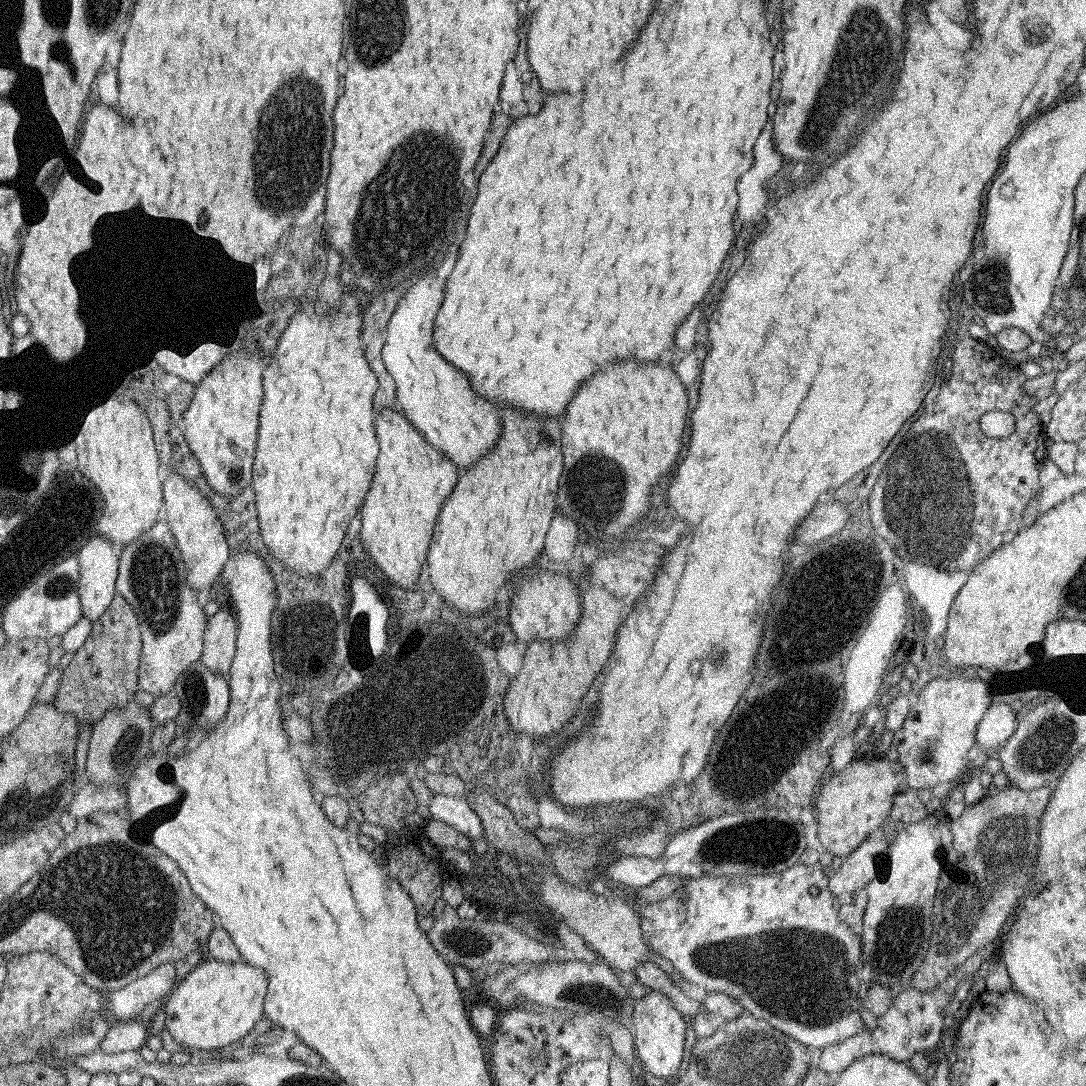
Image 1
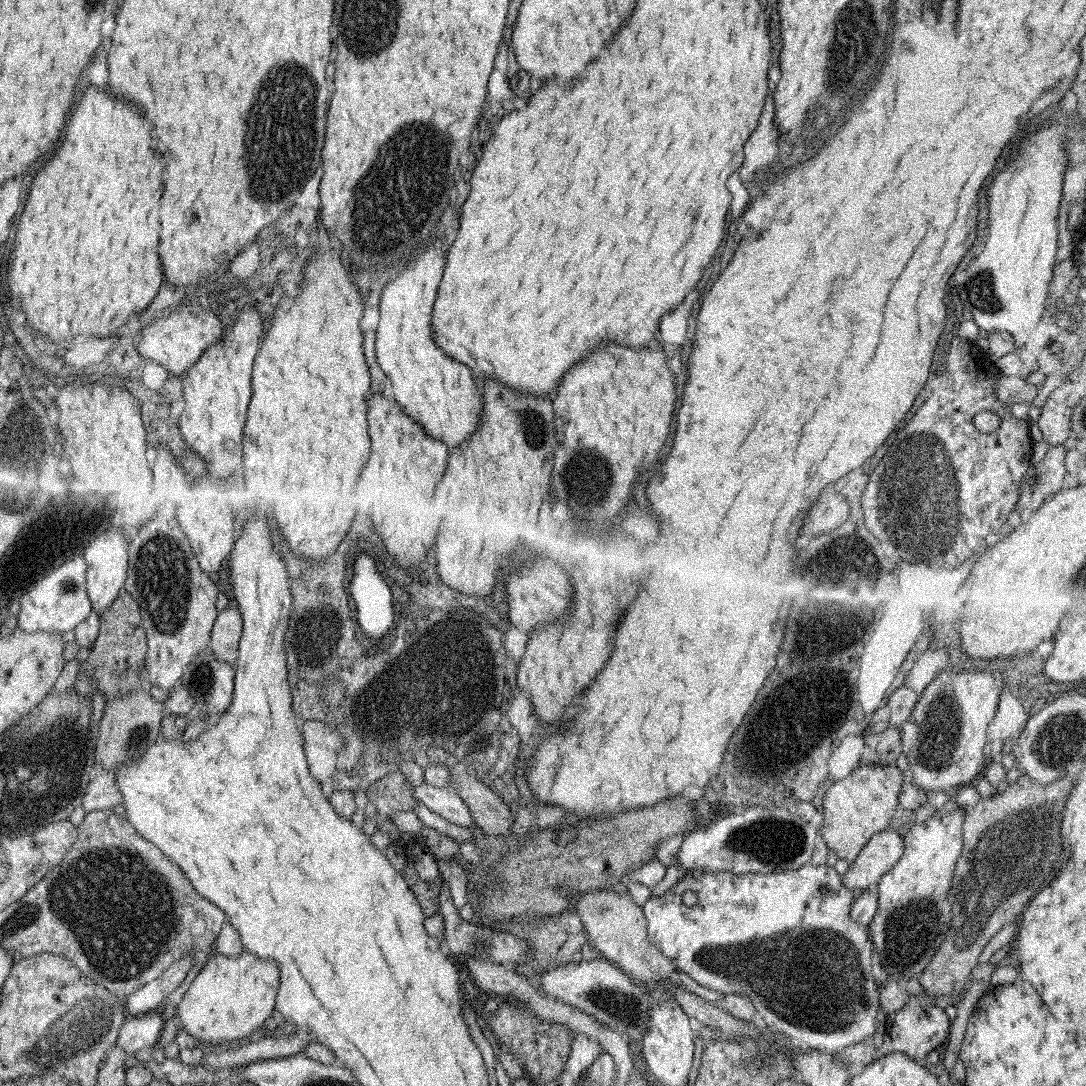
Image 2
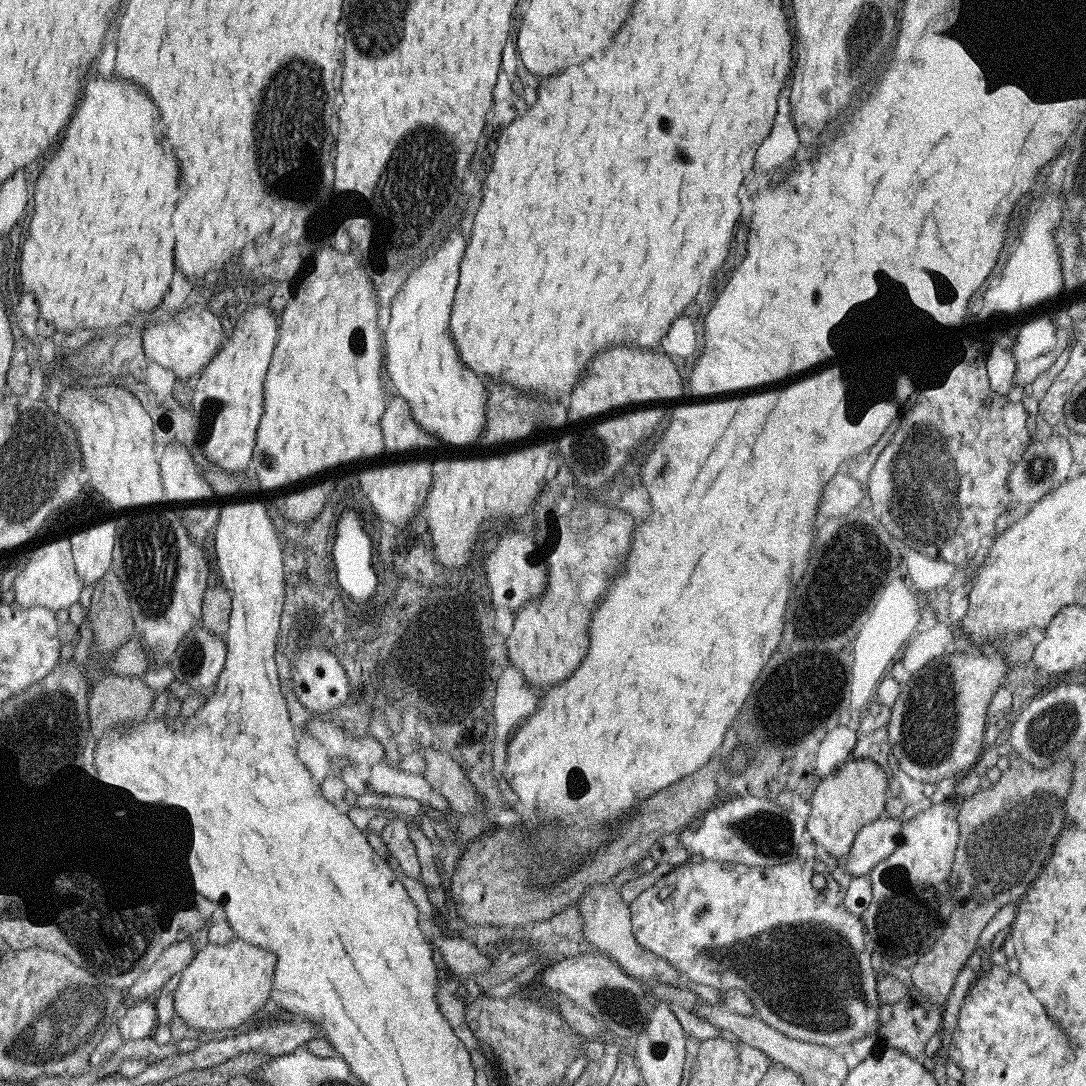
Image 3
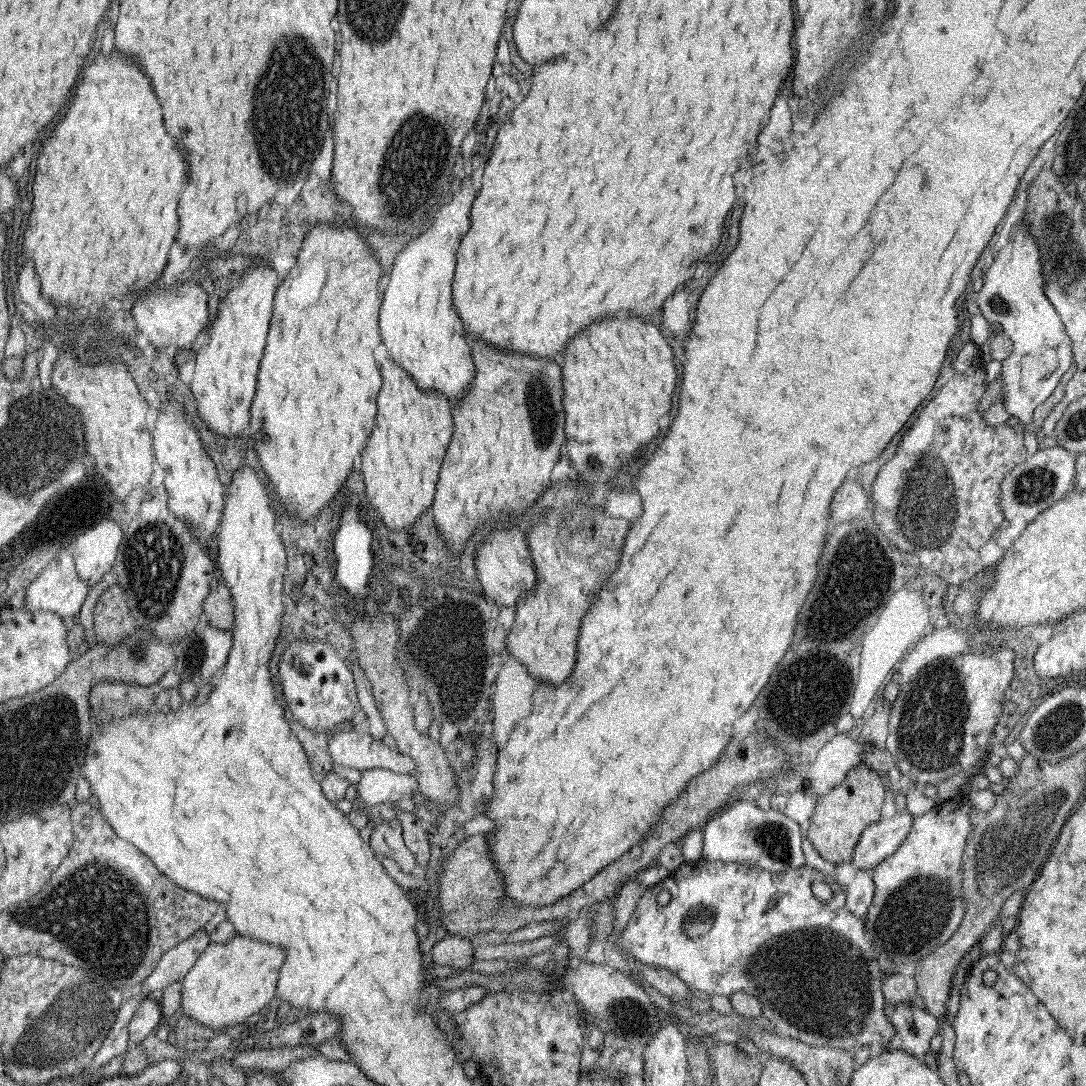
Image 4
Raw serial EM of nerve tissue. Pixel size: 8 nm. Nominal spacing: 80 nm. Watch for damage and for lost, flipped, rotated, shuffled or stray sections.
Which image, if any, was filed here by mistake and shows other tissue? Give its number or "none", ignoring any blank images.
none

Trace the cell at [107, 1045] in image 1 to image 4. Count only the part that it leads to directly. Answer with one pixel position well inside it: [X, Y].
[147, 1019]

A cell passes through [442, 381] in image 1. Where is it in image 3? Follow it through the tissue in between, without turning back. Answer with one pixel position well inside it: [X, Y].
[423, 359]

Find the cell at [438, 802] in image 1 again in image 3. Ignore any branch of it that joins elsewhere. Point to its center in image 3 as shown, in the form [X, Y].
[383, 780]

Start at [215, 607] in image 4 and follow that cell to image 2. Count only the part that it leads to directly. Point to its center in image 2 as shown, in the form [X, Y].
[226, 638]

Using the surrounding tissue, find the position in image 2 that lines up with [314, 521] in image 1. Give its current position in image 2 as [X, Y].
[322, 520]

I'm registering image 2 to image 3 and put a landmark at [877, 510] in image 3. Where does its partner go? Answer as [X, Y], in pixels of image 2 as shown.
[872, 521]

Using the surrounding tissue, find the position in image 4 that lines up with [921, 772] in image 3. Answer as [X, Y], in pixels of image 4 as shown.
[922, 777]

